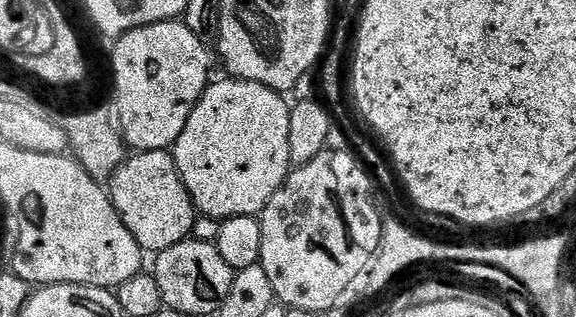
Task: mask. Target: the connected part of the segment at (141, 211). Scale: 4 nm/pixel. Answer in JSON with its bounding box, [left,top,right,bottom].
[108,150,196,251]

